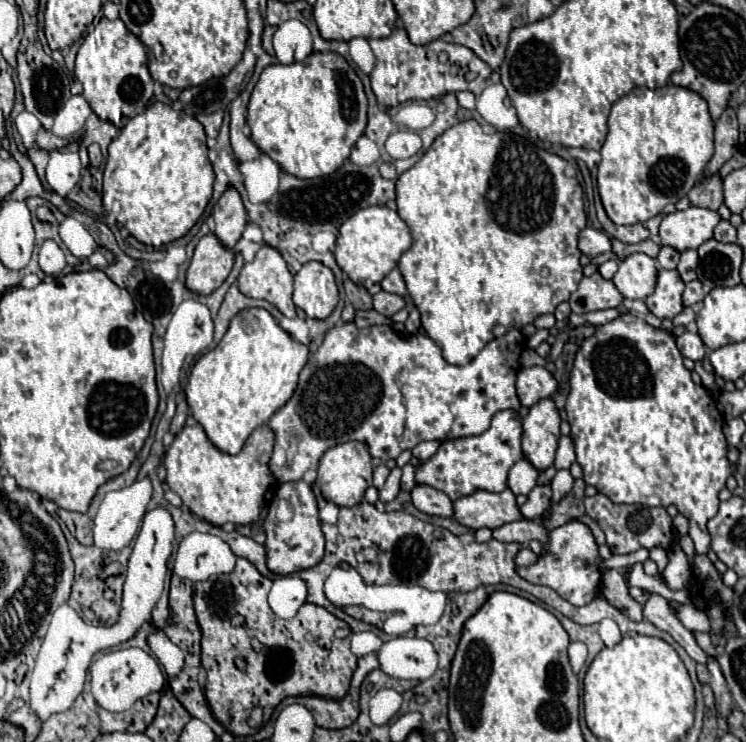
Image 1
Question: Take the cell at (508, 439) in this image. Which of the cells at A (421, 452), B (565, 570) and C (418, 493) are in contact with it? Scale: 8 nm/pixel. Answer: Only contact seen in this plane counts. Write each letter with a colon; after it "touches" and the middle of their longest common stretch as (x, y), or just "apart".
A: touches (432, 454)
B: apart
C: touches (437, 490)

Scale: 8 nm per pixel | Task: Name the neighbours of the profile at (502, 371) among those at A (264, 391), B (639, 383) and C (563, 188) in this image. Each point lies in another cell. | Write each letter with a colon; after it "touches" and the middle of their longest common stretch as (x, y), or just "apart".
A: touches (293, 391)
B: apart
C: touches (472, 358)

